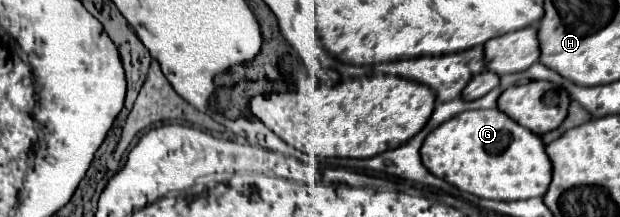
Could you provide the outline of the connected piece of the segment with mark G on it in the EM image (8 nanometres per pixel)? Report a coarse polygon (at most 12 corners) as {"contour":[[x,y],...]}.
{"contour":[[498,108],[426,136],[430,174],[486,200],[544,196],[540,136]]}

